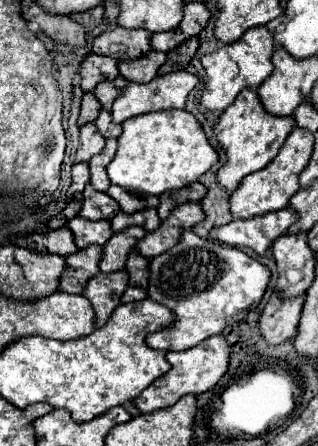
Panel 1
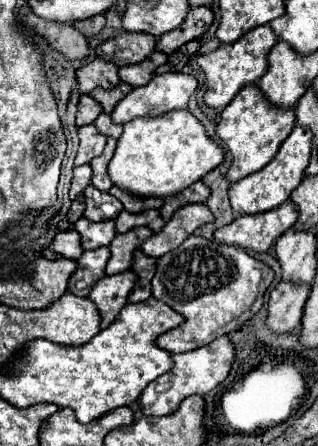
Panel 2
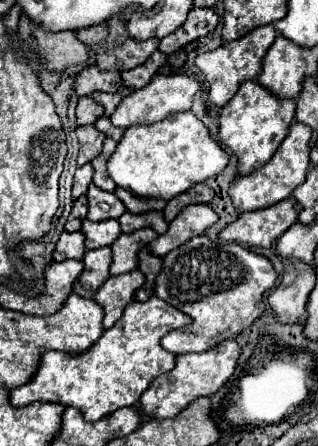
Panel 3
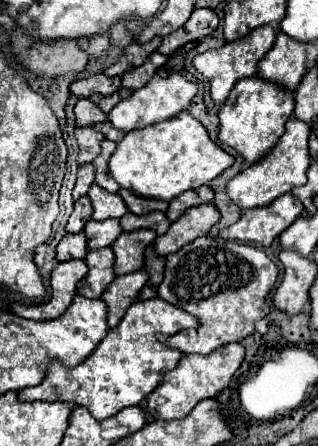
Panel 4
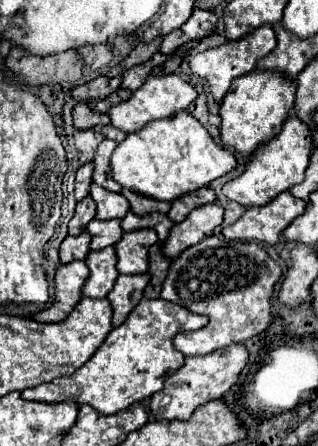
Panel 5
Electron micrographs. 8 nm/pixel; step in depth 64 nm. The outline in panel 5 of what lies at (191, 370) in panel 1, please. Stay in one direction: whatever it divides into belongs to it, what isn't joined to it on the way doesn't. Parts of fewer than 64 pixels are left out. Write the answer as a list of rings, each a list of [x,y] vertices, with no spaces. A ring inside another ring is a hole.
[[[232,344],[224,350],[216,350],[206,356],[186,356],[186,362],[166,378],[166,388],[150,398],[150,410],[158,420],[188,420],[196,408],[206,402],[218,400],[230,392],[236,384],[242,368],[248,362],[248,350],[244,344]]]

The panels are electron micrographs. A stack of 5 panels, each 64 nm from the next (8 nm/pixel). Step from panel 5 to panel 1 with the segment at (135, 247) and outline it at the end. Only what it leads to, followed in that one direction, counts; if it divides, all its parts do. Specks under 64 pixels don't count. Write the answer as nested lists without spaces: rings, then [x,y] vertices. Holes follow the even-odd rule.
[[[132,226],[132,228],[126,228],[122,232],[116,232],[110,238],[110,242],[104,244],[104,258],[100,262],[100,270],[104,274],[124,270],[124,262],[128,260],[128,252],[132,252],[132,248],[144,236],[146,236],[144,228],[138,228],[138,226]]]

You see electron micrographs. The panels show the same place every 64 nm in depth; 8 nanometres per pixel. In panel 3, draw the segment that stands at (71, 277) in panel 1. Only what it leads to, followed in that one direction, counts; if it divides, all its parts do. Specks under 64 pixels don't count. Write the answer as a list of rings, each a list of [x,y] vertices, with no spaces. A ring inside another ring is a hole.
[[[98,248],[98,250],[88,250],[84,254],[84,272],[80,278],[74,282],[74,294],[82,298],[94,298],[94,292],[110,278],[110,264],[112,264],[112,250]]]

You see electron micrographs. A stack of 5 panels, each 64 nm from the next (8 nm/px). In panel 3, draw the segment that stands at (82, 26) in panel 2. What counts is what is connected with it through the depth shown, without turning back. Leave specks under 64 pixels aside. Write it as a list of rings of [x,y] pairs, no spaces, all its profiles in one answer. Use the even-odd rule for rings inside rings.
[[[96,24],[96,26],[92,26],[92,28],[78,30],[78,38],[82,38],[82,42],[84,42],[88,48],[92,48],[92,46],[104,42],[106,36],[108,36],[106,24]]]

